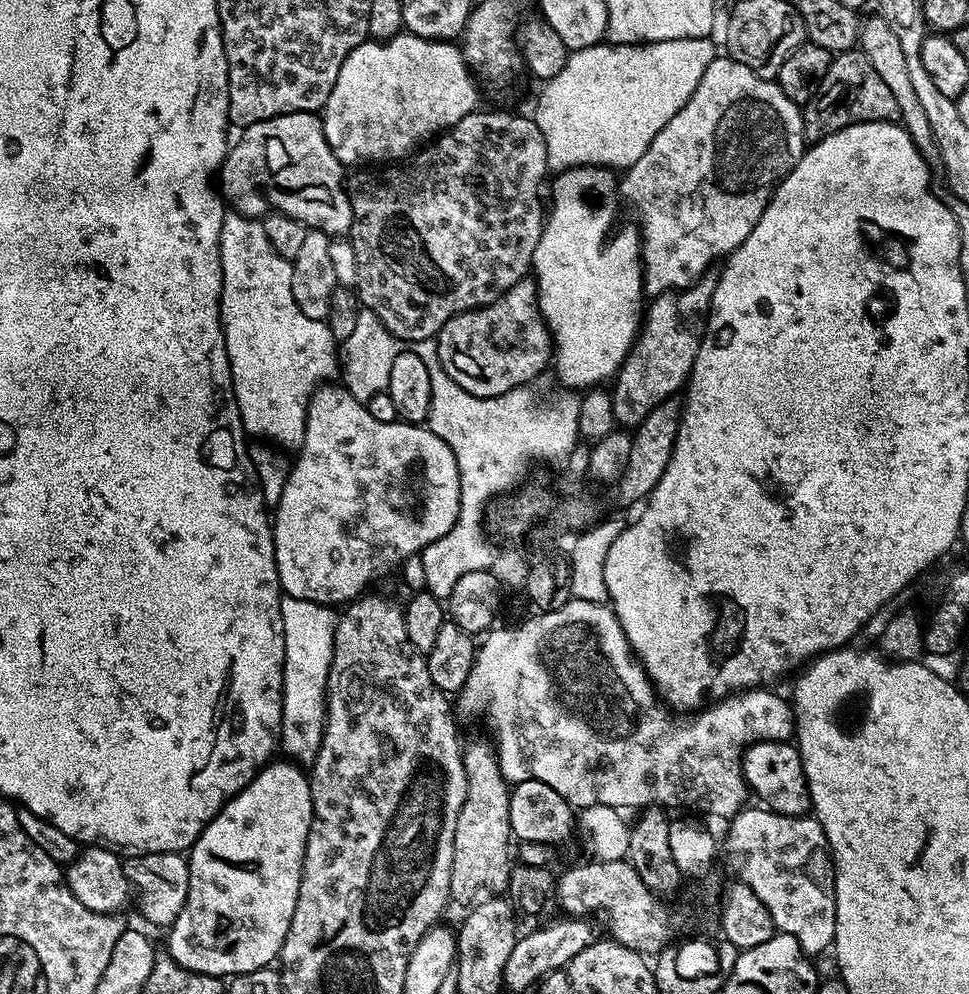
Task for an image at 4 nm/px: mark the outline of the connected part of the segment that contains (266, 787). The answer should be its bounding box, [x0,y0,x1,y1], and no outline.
[166,763,312,978]

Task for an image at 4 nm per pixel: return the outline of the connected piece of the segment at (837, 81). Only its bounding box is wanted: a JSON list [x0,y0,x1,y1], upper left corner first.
[803,50,900,142]

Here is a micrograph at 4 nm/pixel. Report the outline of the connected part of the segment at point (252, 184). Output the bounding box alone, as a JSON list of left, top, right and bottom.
[218,112,352,238]

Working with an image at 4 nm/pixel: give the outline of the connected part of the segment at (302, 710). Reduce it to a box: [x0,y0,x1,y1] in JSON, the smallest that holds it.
[279,598,337,766]

